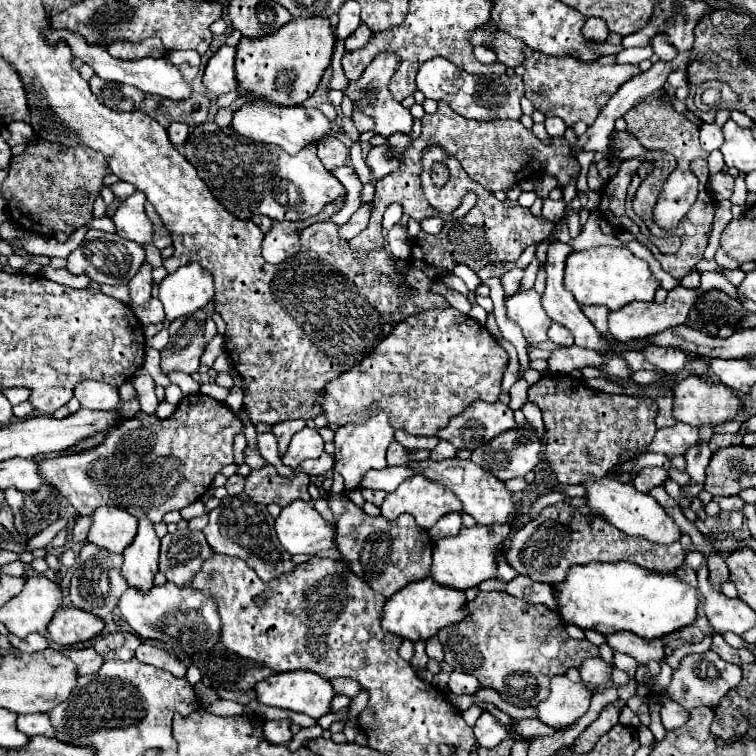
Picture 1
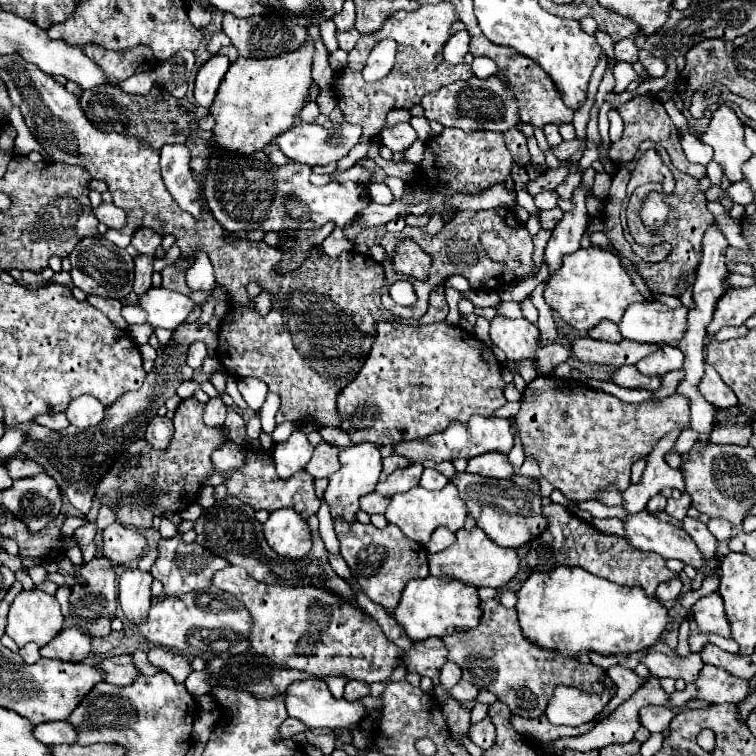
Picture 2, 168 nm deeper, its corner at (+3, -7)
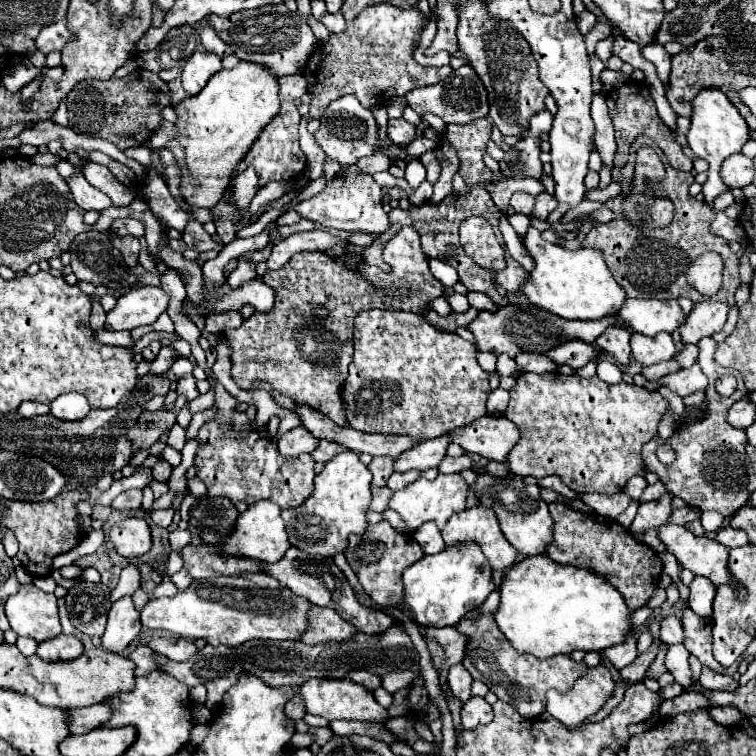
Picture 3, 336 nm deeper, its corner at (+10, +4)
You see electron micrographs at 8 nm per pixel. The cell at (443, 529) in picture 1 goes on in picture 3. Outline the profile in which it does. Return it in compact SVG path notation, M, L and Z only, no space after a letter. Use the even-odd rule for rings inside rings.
M425 522L421 528L417 528L413 532L413 538L417 540L417 544L421 544L425 554L437 554L445 548L443 538L441 538L441 530L433 522Z

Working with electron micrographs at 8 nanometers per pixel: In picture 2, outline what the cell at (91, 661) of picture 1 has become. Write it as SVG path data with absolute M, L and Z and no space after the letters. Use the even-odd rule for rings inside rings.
M120 655L120 657L106 657L102 659L98 665L100 673L104 675L104 679L108 683L114 683L114 685L128 685L134 681L134 677L138 675L134 663L132 663L132 657L130 655Z

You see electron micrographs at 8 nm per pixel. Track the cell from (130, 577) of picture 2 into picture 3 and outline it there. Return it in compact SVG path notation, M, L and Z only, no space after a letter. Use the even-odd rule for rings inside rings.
M123 596L111 606L107 628L105 634L101 636L101 644L111 652L121 654L139 634L139 630L141 630L139 612L135 610L131 596Z

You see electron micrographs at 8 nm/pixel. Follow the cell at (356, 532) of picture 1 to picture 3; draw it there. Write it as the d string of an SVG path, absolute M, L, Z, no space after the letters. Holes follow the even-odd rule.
M387 520L379 524L371 524L369 532L361 536L349 536L349 546L345 550L345 558L353 572L357 574L363 590L381 606L397 606L403 600L403 582L401 574L405 568L421 560L425 554L421 546L413 540L413 534L401 534L389 526Z

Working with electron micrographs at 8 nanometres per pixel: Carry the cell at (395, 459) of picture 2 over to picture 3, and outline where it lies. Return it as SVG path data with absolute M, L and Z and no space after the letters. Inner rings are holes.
M381 456L381 458L373 458L371 464L367 466L369 472L373 474L373 486L385 486L389 476L393 474L393 458L389 456Z

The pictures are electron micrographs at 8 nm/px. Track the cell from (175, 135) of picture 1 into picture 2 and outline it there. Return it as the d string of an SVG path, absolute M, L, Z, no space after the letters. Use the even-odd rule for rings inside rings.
M186 143L164 145L160 149L160 167L164 183L176 203L194 217L200 217L200 185L190 175L190 149Z

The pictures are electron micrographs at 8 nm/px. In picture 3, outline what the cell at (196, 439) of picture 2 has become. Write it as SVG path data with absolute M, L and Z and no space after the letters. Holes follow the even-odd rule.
M193 374L183 376L183 378L177 382L177 394L183 394L187 400L193 400L193 398L199 396L197 382L195 382L195 376L193 376Z

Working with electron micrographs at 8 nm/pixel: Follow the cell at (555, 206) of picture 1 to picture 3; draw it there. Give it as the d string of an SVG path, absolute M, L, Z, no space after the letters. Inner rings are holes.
M541 192L539 196L535 196L535 206L531 210L531 218L539 218L539 220L547 220L547 216L557 208L557 200L553 196L549 196L547 192Z

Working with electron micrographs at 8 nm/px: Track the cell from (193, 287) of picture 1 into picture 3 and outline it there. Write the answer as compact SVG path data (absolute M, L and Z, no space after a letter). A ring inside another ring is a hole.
M139 286L123 294L115 308L107 312L107 330L133 330L153 324L169 304L169 296L159 286Z

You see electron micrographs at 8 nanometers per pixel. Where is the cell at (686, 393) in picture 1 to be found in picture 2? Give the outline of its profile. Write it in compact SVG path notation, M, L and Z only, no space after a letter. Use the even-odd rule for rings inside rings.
M542 375L526 385L520 401L520 411L514 421L520 429L524 451L538 459L542 477L546 477L554 489L562 491L566 499L588 501L594 499L594 493L598 489L604 489L608 483L616 483L620 491L626 491L630 485L632 463L650 455L656 441L668 431L690 427L690 401L684 395L674 393L660 403L624 403L608 393L594 391L586 383Z

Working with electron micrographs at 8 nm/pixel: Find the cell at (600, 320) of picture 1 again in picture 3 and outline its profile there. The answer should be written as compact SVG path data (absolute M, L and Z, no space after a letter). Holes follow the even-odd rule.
M609 326L599 338L597 338L597 346L615 358L617 364L629 364L631 362L631 348L629 348L629 338L631 332L625 328L617 328L617 326Z

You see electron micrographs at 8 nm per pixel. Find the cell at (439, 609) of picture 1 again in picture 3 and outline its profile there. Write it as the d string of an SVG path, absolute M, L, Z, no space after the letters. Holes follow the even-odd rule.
M453 544L453 548L445 548L439 554L425 556L413 566L409 566L403 574L405 584L405 598L403 602L415 614L415 620L421 626L453 626L467 612L479 608L487 596L495 590L491 578L489 562L477 544Z

